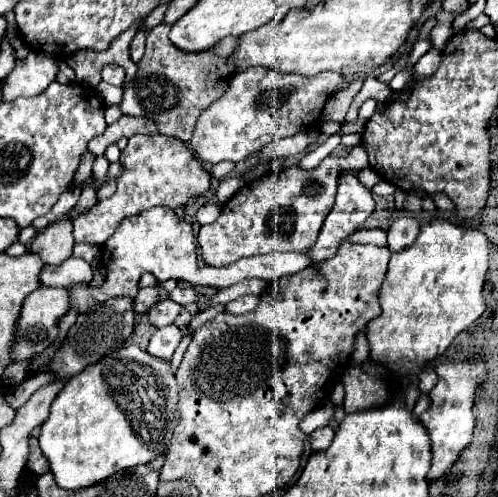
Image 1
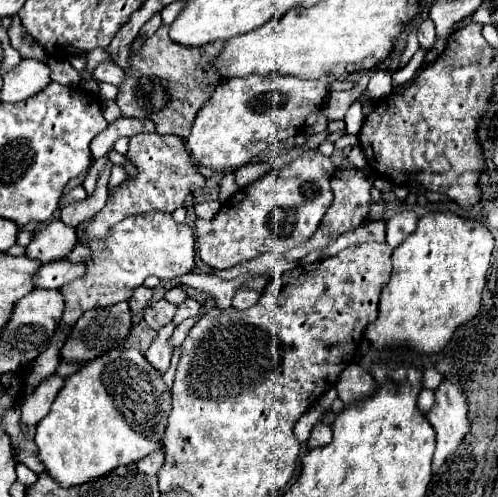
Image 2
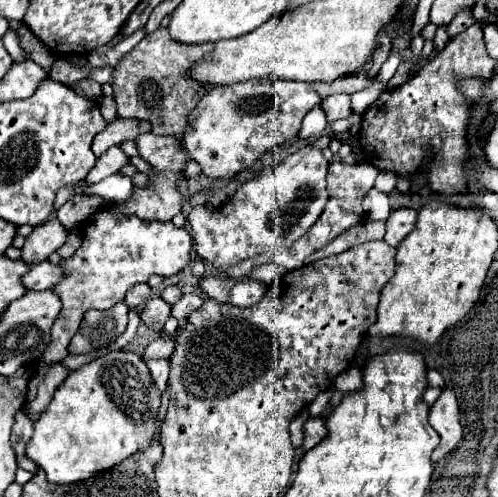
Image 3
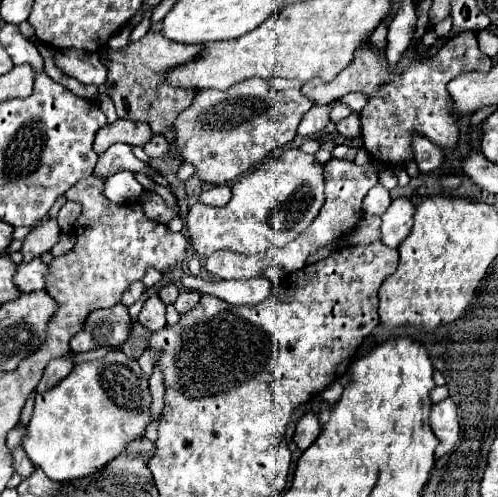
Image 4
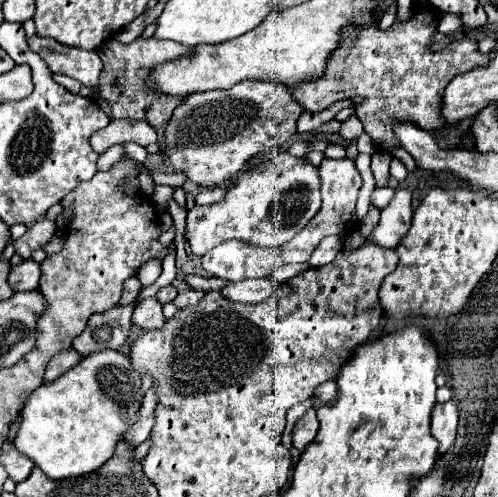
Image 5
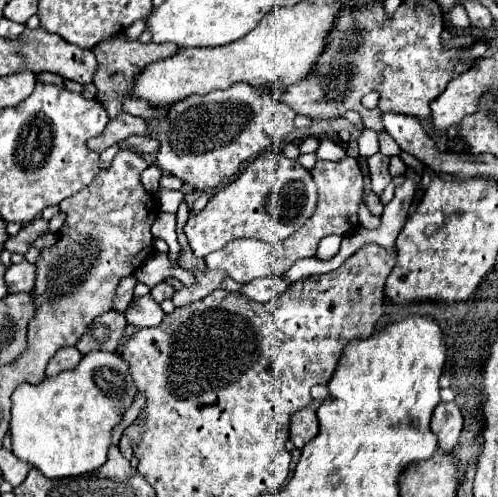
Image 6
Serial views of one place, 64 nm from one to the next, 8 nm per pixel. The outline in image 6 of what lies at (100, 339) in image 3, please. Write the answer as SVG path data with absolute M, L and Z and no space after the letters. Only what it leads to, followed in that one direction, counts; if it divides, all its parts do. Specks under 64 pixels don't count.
M106 312L102 316L98 316L82 334L82 338L78 340L76 348L82 354L94 352L94 350L104 350L104 352L116 352L118 350L118 342L124 334L126 328L126 318L122 312Z

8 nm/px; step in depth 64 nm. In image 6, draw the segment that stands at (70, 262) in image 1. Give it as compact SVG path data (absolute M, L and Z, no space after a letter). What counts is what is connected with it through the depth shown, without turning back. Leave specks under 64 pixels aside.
M20 262L20 264L12 264L6 270L6 286L8 292L30 292L32 284L34 284L34 276L36 276L36 266L30 262Z

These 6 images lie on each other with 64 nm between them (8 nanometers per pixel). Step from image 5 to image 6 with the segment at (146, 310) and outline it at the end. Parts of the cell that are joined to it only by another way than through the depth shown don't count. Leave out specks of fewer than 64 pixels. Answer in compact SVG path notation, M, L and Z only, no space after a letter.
M150 294L134 298L128 306L128 310L124 312L126 322L134 324L138 328L148 328L148 326L158 326L164 318L164 310L160 308L158 302L152 300Z

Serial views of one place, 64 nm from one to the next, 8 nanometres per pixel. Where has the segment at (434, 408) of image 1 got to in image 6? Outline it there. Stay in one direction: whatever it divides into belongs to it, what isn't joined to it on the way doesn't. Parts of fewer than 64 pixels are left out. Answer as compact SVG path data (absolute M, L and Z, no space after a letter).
M440 402L432 416L432 428L438 436L438 448L452 452L458 446L462 434L462 414L456 402Z

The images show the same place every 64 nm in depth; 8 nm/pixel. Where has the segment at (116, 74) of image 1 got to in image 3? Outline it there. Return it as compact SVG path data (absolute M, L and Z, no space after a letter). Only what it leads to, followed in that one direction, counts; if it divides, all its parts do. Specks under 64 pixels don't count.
M90 68L90 74L88 74L90 80L98 82L98 84L106 84L106 82L112 82L112 68Z

